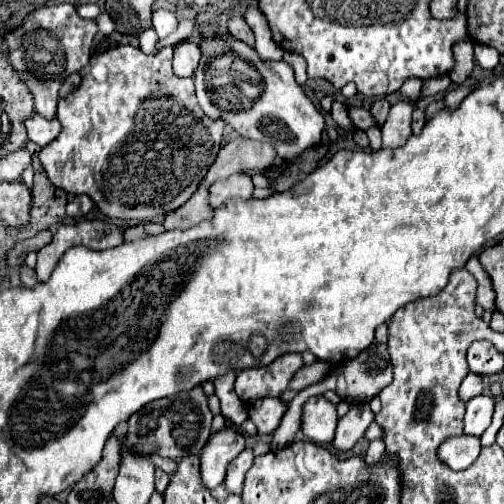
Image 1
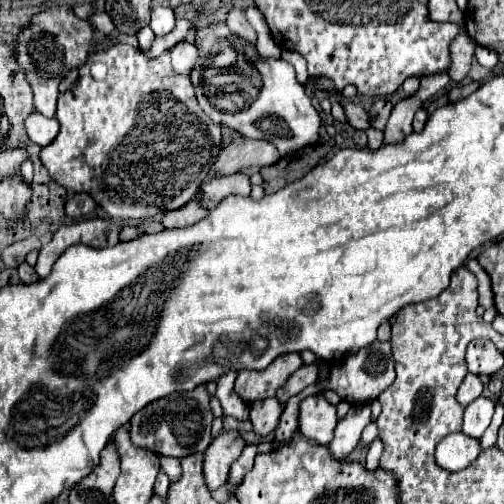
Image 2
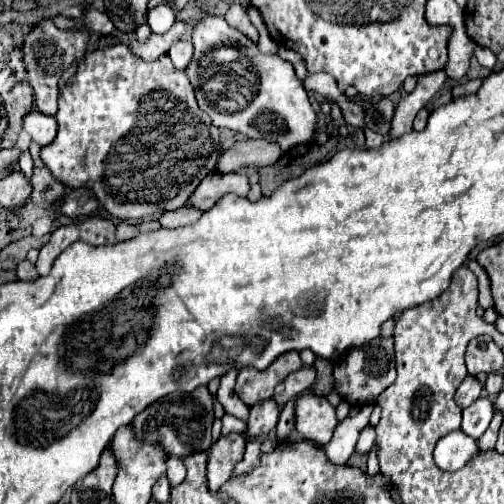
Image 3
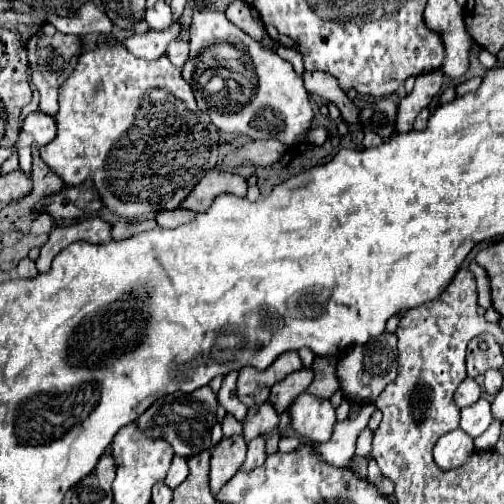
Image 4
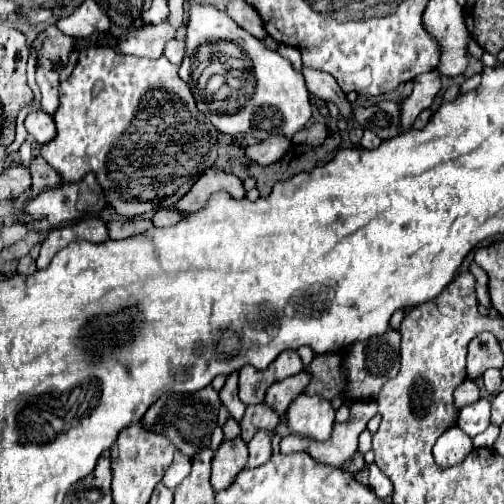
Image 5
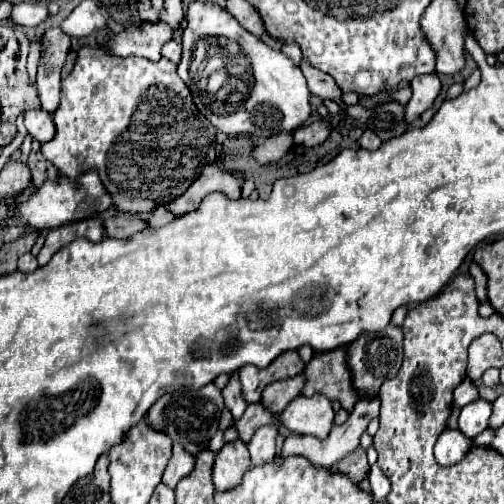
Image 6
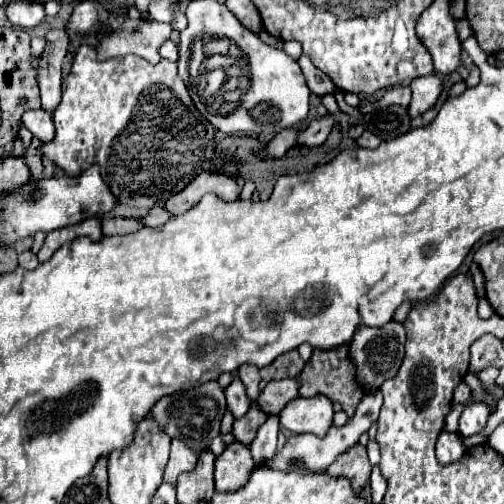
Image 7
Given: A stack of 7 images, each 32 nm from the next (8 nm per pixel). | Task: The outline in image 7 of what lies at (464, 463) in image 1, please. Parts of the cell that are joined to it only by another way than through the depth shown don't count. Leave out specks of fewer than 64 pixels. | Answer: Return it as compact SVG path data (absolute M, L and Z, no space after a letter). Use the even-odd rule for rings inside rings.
M442 430L436 440L436 458L440 464L452 464L462 458L466 452L466 446L462 444L462 438L454 432Z

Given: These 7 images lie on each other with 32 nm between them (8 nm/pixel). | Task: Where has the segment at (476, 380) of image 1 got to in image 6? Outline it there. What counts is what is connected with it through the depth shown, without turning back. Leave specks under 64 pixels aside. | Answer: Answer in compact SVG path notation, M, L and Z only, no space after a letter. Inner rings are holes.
M470 380L460 382L456 386L456 390L454 390L454 406L458 406L458 408L474 402L476 398L478 398L478 390L474 388L474 384Z

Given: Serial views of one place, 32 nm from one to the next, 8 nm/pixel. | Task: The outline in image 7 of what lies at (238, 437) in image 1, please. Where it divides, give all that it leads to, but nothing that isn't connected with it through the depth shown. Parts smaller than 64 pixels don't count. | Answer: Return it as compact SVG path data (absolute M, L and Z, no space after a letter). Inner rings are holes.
M232 442L226 446L224 454L216 458L216 490L218 492L234 492L248 482L248 476L256 468L250 448L244 448L240 442Z

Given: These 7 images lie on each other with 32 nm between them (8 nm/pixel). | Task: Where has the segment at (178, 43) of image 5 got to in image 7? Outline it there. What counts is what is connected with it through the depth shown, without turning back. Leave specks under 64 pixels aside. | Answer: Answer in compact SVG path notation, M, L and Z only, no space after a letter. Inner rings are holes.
M166 40L166 42L160 46L160 56L166 58L166 60L176 62L176 60L178 60L178 46L176 46L172 40Z

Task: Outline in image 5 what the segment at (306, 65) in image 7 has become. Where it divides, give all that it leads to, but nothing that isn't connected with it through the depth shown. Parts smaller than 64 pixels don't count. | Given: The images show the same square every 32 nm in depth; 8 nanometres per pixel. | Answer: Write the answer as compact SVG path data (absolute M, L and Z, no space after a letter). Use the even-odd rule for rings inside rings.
M302 66L302 74L306 78L306 86L308 86L310 94L314 94L322 100L332 100L340 108L342 116L346 116L346 118L350 116L352 104L346 100L338 82L330 74L324 74L320 70L312 70L312 68L306 68L306 66Z

